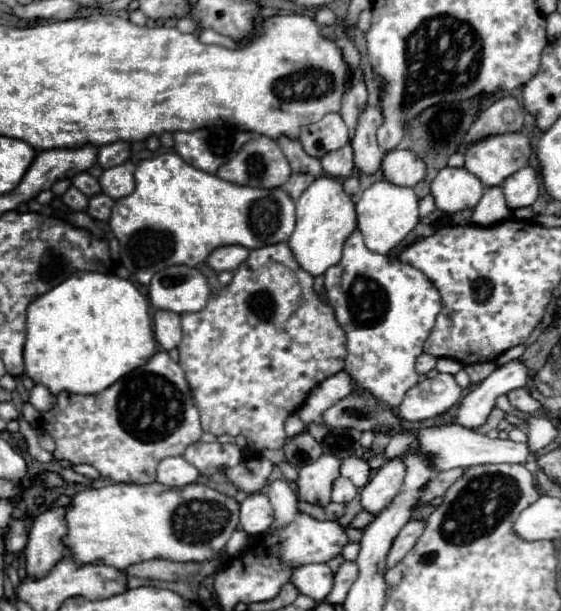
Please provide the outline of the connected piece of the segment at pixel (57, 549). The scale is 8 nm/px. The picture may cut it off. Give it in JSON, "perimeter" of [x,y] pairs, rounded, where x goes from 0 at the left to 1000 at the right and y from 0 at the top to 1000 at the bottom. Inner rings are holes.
{"perimeter":[[[107,810],[89,836],[71,840],[61,849],[50,892],[43,899],[46,938],[57,948],[82,944],[89,931],[118,908],[118,895],[107,885],[118,876],[114,833],[121,823],[125,823],[125,813]]]}

